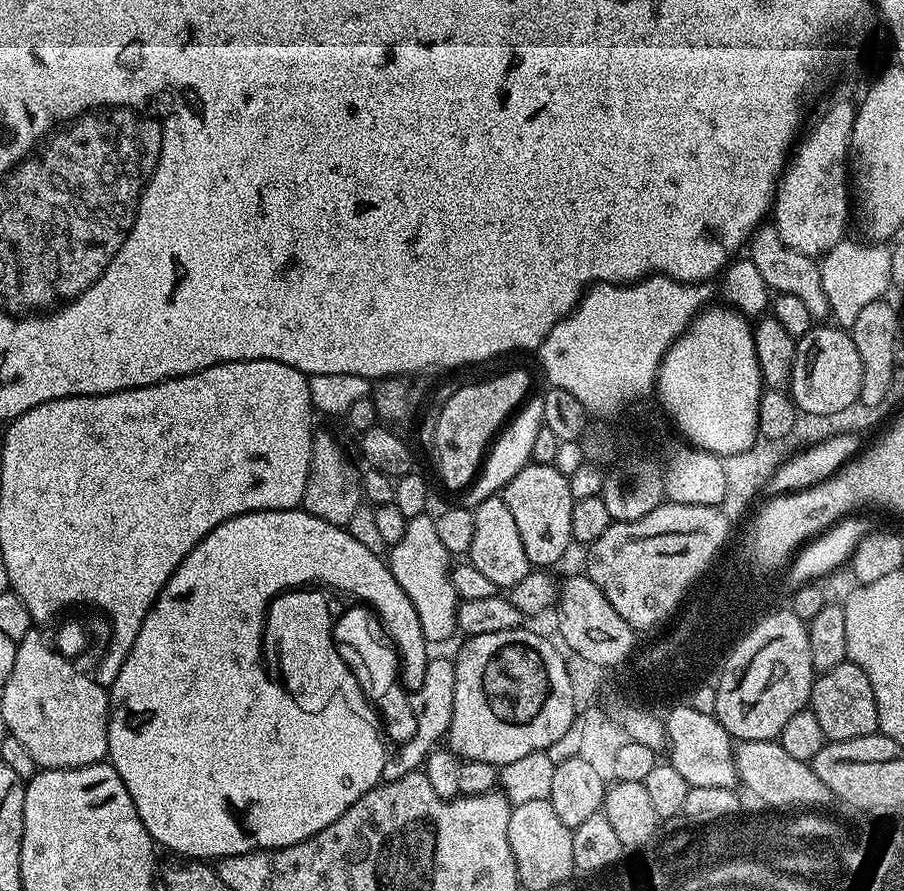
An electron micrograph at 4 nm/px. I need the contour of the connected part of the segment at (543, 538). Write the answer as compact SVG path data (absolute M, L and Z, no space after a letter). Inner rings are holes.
M529 463L524 469L519 470L509 484L503 488L502 495L506 507L510 509L510 515L518 526L518 535L522 538L522 550L526 550L526 558L529 565L540 570L548 570L556 564L568 552L568 547L573 547L572 531L570 530L570 510L573 498L570 494L568 478L560 473L553 464Z

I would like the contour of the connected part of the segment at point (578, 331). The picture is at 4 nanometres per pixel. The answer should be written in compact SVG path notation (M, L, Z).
M646 276L642 280L636 281L635 284L594 284L584 293L583 298L577 304L576 309L566 318L562 318L554 326L554 330L550 330L550 334L546 334L546 338L541 342L538 355L540 355L540 364L544 367L544 376L549 381L551 387L561 388L570 394L574 394L574 398L578 398L578 402L582 402L582 406L586 406L586 410L596 418L613 418L632 407L633 404L643 401L645 398L651 397L656 391L656 375L660 369L662 358L666 354L666 350L676 341L679 336L685 332L700 315L702 309L709 303L708 300L712 296L711 283L703 284L679 284L676 280L672 280L669 276Z

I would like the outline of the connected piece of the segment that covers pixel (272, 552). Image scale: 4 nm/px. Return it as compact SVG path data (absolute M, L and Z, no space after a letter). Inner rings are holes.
M303 507L290 510L262 510L256 512L256 540L248 540L248 524L254 524L254 512L231 516L226 522L214 526L202 542L182 558L178 570L166 582L159 598L152 603L152 608L142 622L142 630L138 630L138 638L134 638L134 646L122 662L122 670L118 670L118 678L114 678L108 692L108 755L114 770L118 770L118 778L130 790L130 798L138 810L138 818L142 818L142 826L151 834L153 841L161 849L169 848L177 852L177 857L219 862L223 856L255 852L258 848L285 848L294 846L314 834L318 830L326 830L362 794L381 783L384 774L385 741L381 733L368 720L363 720L348 704L336 704L333 708L324 708L316 712L316 696L336 696L340 692L340 676L351 677L352 668L343 660L336 648L333 636L334 612L328 609L328 600L322 593L316 592L312 583L329 584L332 588L345 588L357 596L372 609L383 621L385 630L392 637L399 653L399 671L402 673L402 684L405 689L415 690L422 686L422 678L426 674L426 666L430 659L430 644L424 639L422 624L410 598L395 581L387 563L377 553L366 550L358 538L354 538L347 527L331 524L314 514L305 512Z

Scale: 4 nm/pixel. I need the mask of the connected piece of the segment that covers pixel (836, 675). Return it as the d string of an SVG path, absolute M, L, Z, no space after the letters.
M845 662L834 666L834 670L819 673L812 681L812 698L810 710L822 726L825 741L846 742L850 738L866 738L877 735L878 706L870 678L858 665Z

